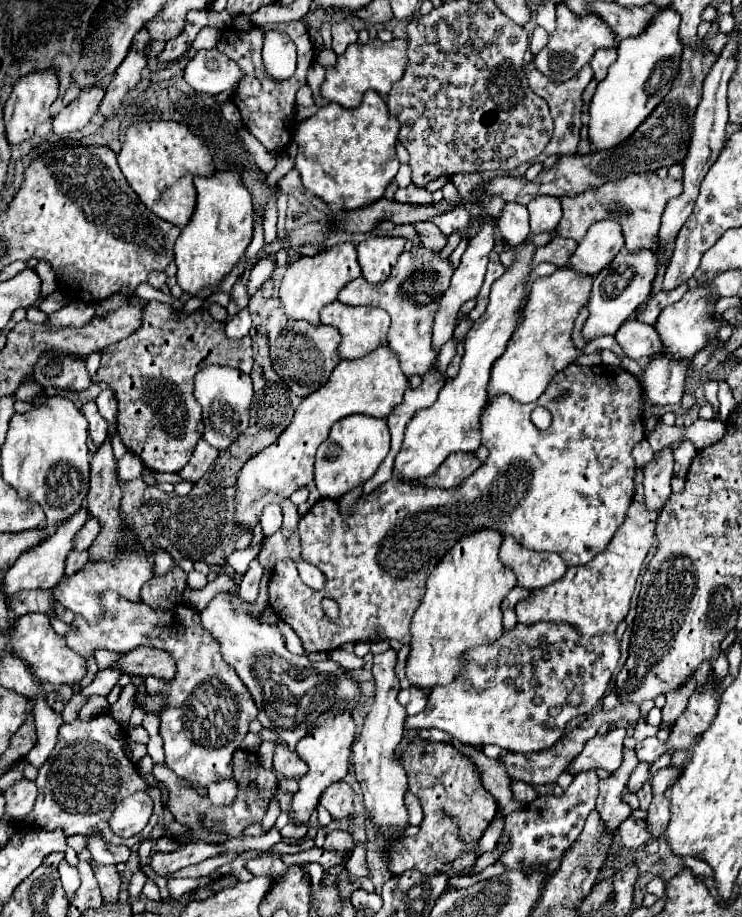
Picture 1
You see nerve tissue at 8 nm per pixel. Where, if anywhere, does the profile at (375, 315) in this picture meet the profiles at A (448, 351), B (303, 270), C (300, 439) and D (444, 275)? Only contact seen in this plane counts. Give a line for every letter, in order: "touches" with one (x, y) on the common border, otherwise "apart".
A: apart
B: touches (323, 308)
C: touches (364, 355)
D: touches (374, 306)

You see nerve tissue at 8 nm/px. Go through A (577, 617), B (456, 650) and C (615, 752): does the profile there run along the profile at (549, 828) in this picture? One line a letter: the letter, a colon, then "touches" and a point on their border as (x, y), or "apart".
A: apart
B: apart
C: touches (584, 771)

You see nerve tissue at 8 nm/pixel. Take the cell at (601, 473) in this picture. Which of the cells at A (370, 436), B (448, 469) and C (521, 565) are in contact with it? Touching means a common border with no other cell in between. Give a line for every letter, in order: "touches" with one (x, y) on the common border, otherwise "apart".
A: touches (329, 499)
B: touches (450, 487)
C: touches (538, 549)

